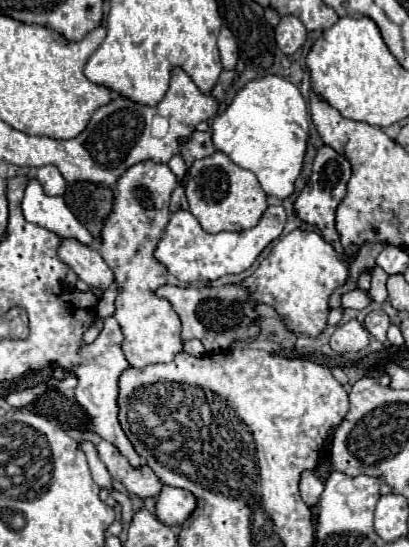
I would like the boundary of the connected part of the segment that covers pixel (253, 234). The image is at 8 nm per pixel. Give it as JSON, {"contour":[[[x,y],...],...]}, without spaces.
{"contour":[[[271,205],[265,209],[261,221],[239,233],[217,233],[211,235],[201,229],[199,221],[189,211],[177,211],[171,215],[171,221],[165,229],[163,239],[159,241],[155,249],[155,257],[173,273],[179,281],[185,281],[189,285],[201,283],[201,281],[213,281],[219,279],[225,273],[241,273],[251,267],[251,263],[257,259],[257,255],[281,235],[285,227],[287,215],[283,205]]]}

